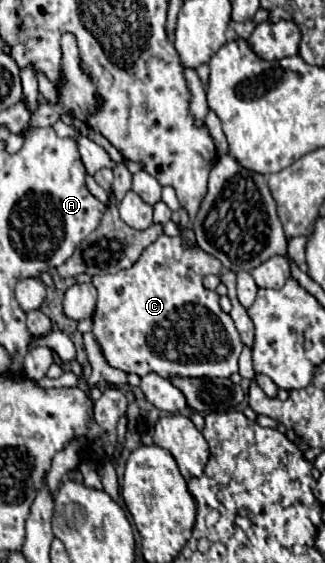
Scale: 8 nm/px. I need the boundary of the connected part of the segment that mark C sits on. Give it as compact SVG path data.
M183 229L175 237L167 237L165 233L161 237L157 237L157 241L153 241L153 245L149 245L145 249L145 253L141 253L141 257L137 259L137 263L133 267L117 271L113 275L109 275L109 273L95 275L93 285L99 291L99 297L97 297L97 307L95 307L95 315L93 315L93 335L101 345L105 361L115 369L121 369L125 373L137 373L139 377L143 377L147 373L157 373L165 379L171 379L175 375L177 377L209 377L209 379L211 377L231 377L237 371L237 359L239 359L239 353L243 349L243 343L241 343L241 337L235 329L233 319L225 311L221 311L219 295L215 291L209 291L203 287L203 277L207 273L221 273L221 269L223 269L223 265L221 265L221 261L217 261L217 257L209 257L209 253L205 253L201 247L197 247L195 237L193 237L193 229Z

